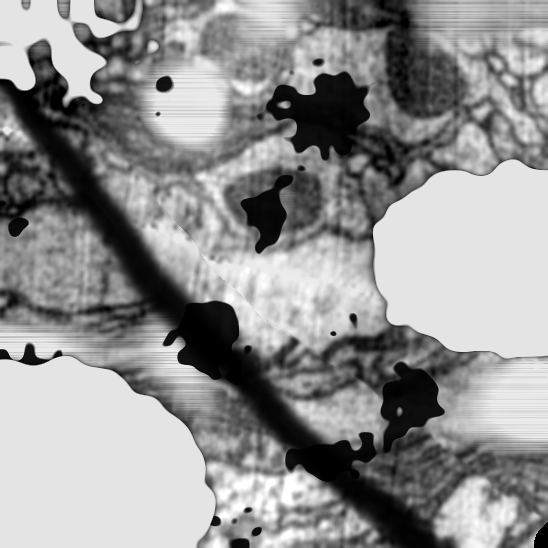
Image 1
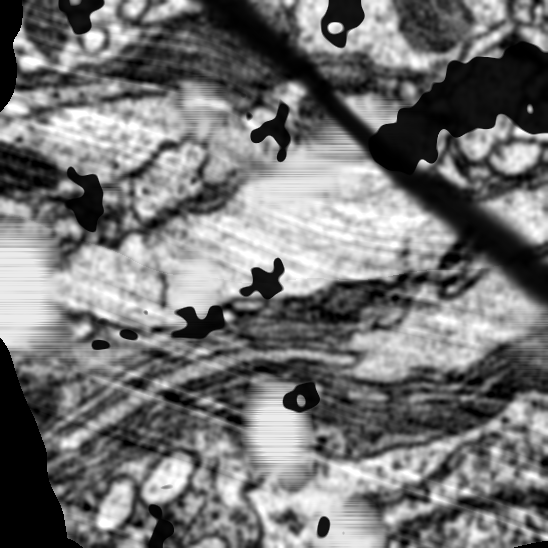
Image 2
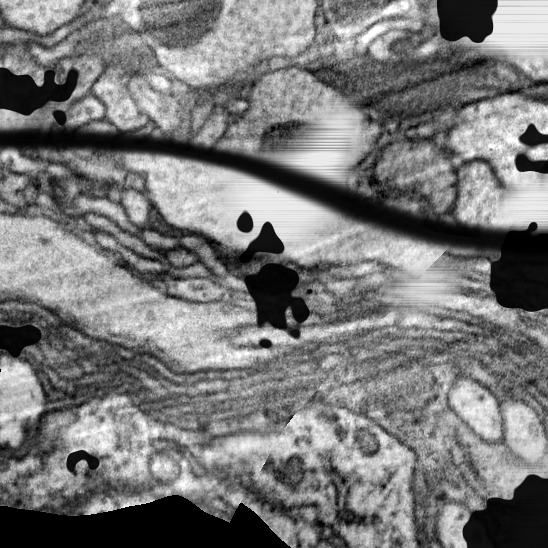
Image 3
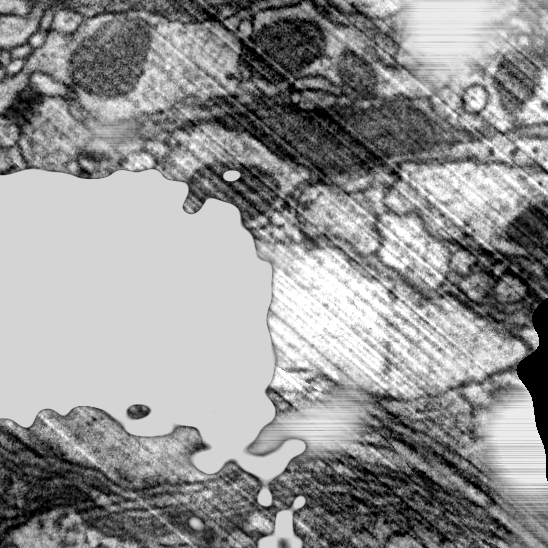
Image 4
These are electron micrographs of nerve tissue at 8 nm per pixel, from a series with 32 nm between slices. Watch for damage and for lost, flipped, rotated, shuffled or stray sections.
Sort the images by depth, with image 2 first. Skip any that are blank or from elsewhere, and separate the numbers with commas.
2, 4, 1, 3

